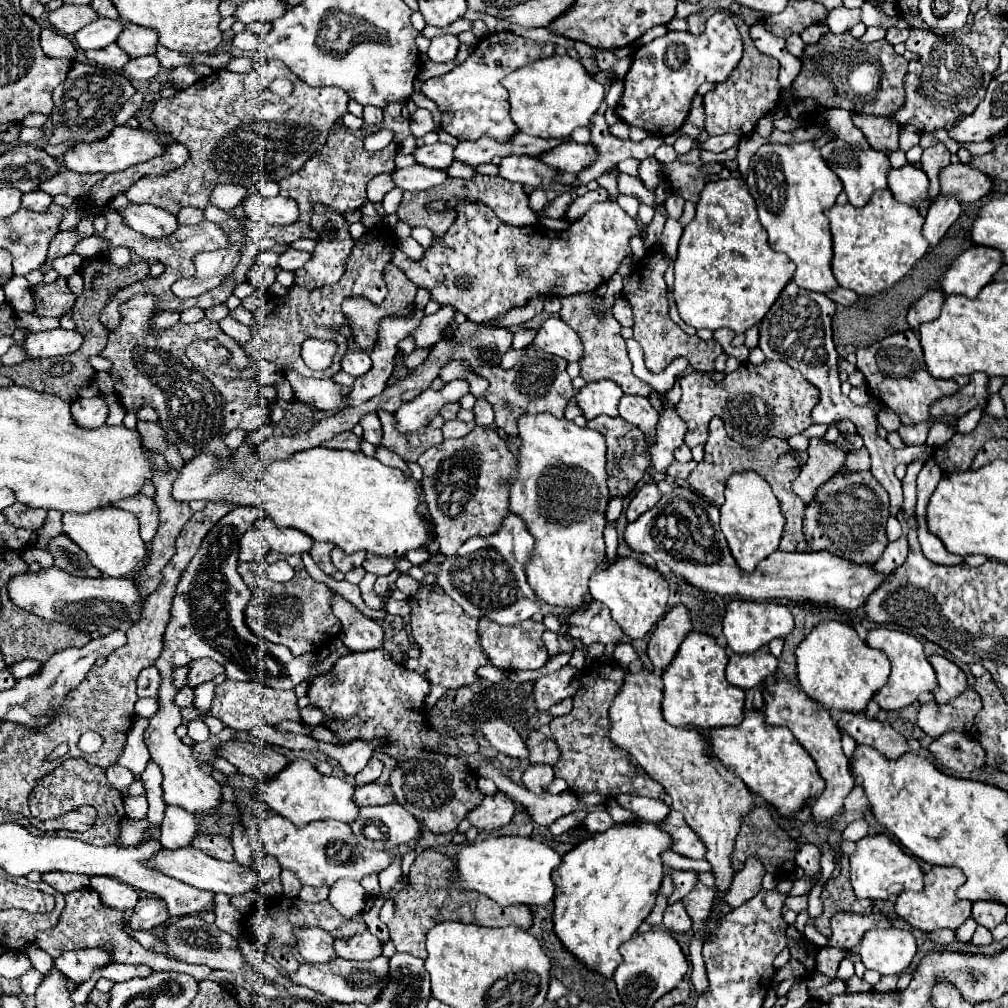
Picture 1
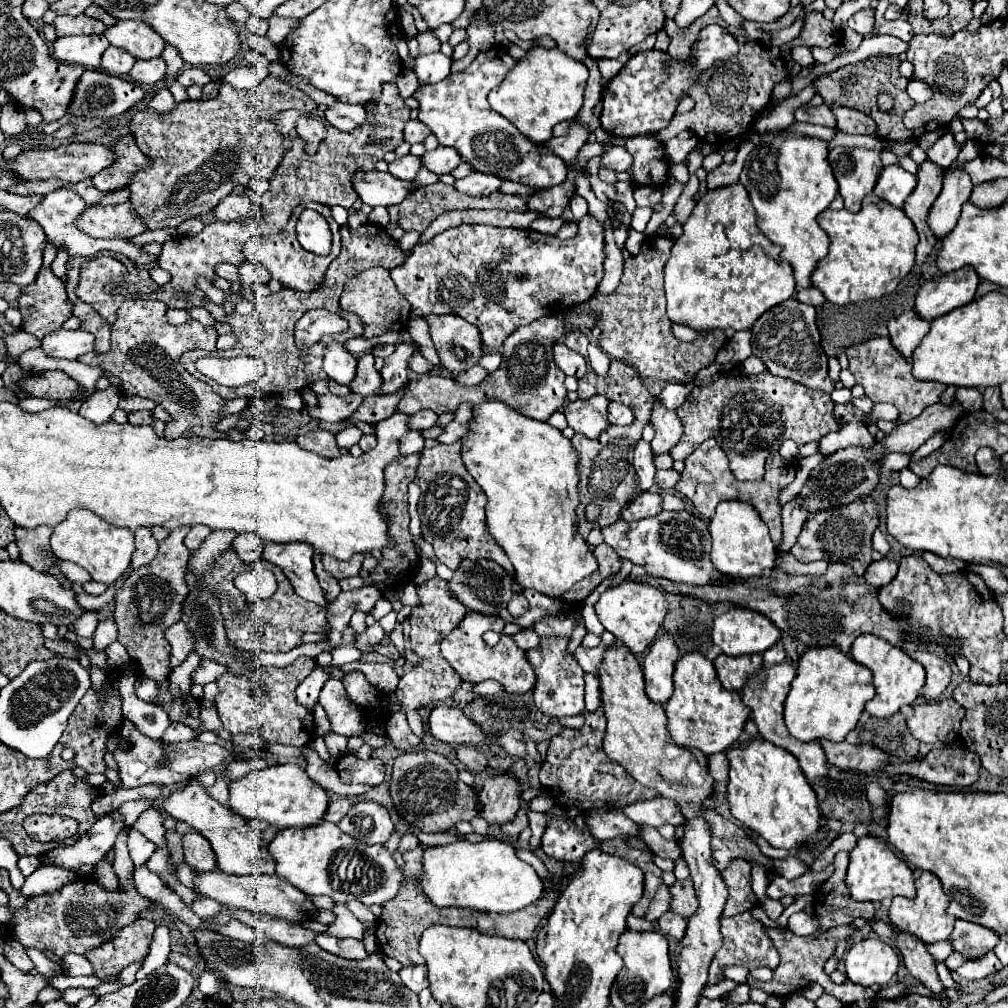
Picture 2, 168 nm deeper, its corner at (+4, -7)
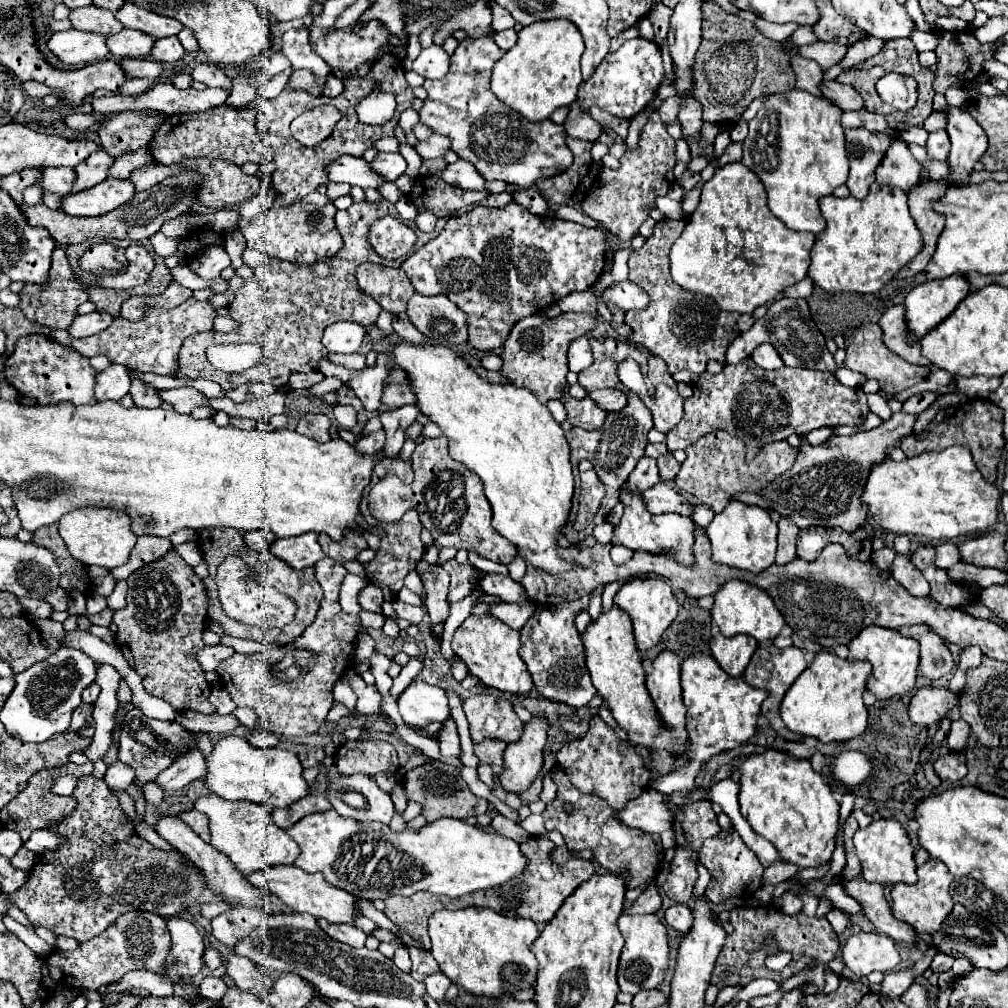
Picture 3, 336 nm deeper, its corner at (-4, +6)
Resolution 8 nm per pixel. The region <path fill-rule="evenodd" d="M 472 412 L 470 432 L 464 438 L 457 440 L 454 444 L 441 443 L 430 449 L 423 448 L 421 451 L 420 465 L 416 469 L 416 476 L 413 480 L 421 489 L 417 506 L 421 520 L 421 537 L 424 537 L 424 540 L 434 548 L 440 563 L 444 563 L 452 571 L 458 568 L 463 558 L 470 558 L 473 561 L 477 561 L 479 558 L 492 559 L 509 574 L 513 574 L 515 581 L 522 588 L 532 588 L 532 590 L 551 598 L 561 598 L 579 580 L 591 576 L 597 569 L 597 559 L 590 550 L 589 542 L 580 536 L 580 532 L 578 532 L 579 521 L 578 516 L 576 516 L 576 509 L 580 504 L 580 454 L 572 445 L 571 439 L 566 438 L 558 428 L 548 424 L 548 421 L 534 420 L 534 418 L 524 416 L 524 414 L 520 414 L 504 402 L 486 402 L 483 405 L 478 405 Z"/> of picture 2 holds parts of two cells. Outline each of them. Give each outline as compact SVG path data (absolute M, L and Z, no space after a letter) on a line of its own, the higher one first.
M491 401L472 410L470 432L461 439L461 458L468 473L488 497L486 520L489 533L502 546L514 568L514 578L524 589L532 588L551 598L561 598L568 590L596 572L597 559L589 542L578 532L576 509L580 504L580 465L571 439L548 421L520 414L504 402Z
M461 440L454 444L441 443L430 449L423 448L413 482L421 489L417 506L421 520L421 537L434 548L440 563L453 571L463 558L473 561L486 558L492 559L514 575L508 556L489 533L486 520L488 497L485 497L484 490L477 485L462 461Z

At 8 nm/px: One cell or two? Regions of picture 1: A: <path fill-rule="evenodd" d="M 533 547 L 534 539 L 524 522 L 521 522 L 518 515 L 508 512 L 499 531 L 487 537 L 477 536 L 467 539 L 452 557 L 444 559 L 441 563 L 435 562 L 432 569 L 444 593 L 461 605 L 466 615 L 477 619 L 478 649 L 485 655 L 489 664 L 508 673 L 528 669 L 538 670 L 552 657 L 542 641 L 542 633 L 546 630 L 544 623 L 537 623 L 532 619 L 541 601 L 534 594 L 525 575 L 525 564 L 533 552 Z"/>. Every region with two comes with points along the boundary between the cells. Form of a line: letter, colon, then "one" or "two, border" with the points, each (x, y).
A: two, border (531, 618), (508, 625), (487, 617), (477, 619)

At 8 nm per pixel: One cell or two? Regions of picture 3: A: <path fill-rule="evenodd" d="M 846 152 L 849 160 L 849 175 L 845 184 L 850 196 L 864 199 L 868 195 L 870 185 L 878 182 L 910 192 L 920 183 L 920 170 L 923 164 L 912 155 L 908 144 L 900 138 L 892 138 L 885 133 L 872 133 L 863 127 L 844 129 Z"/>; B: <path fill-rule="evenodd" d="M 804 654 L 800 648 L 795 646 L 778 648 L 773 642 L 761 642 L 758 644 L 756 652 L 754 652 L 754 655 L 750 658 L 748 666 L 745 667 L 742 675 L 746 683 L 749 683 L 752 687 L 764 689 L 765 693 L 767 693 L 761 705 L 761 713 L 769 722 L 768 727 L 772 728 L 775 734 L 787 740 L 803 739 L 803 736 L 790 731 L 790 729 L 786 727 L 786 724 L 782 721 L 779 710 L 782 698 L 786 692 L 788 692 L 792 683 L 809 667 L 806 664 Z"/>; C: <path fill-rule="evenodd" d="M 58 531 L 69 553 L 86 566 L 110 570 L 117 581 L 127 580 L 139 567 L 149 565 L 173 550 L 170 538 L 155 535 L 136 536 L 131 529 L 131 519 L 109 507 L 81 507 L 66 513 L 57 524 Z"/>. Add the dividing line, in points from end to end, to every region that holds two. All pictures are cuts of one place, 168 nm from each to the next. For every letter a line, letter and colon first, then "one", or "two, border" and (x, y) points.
A: two, border (893, 138), (874, 169), (875, 181)
B: one
C: two, border (137, 536), (127, 559), (122, 565), (115, 566), (110, 571)

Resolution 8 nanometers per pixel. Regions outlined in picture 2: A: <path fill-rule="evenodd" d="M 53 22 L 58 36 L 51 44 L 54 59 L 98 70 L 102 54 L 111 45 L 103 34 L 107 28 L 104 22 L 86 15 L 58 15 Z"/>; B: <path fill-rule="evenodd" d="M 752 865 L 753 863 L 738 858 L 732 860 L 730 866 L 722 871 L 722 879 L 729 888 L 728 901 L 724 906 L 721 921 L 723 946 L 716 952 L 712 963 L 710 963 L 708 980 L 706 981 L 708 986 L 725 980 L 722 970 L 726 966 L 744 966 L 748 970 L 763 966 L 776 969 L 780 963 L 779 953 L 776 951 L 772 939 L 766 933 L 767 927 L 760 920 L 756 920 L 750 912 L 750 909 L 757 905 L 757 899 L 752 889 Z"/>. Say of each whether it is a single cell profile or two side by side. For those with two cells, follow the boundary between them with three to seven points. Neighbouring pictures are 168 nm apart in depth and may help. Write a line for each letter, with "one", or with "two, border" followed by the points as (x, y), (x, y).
A: two, border (102, 34), (73, 34), (58, 37)
B: two, border (749, 910), (746, 909), (734, 915), (722, 917)

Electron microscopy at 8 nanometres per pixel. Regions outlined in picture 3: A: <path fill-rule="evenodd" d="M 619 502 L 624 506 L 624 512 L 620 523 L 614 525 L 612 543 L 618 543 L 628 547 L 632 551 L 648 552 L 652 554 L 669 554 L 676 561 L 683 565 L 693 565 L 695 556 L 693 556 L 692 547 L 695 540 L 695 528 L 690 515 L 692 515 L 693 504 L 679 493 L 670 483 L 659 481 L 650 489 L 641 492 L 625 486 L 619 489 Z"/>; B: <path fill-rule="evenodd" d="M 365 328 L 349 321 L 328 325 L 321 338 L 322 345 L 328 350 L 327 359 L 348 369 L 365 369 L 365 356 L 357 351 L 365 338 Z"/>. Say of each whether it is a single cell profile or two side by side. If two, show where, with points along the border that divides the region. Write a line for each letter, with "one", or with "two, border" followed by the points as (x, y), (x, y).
A: two, border (643, 492), (643, 503), (652, 514), (676, 512), (689, 517)
B: two, border (329, 352), (343, 353), (356, 352)

